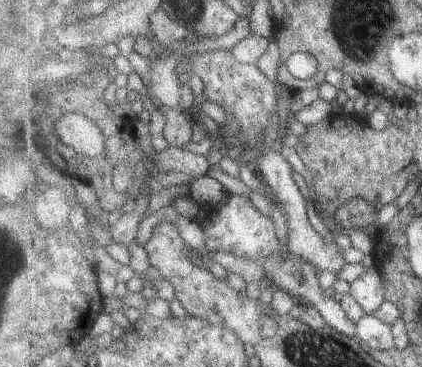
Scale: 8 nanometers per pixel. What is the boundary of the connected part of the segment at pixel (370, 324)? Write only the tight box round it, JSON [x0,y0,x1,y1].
[353,314,396,351]

